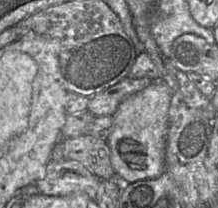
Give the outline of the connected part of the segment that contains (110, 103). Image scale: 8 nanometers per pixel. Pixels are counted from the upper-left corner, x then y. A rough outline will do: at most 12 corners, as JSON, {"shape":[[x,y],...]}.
{"shape":[[126,77],[89,98],[94,116],[113,116],[129,95],[148,87],[148,77]]}

